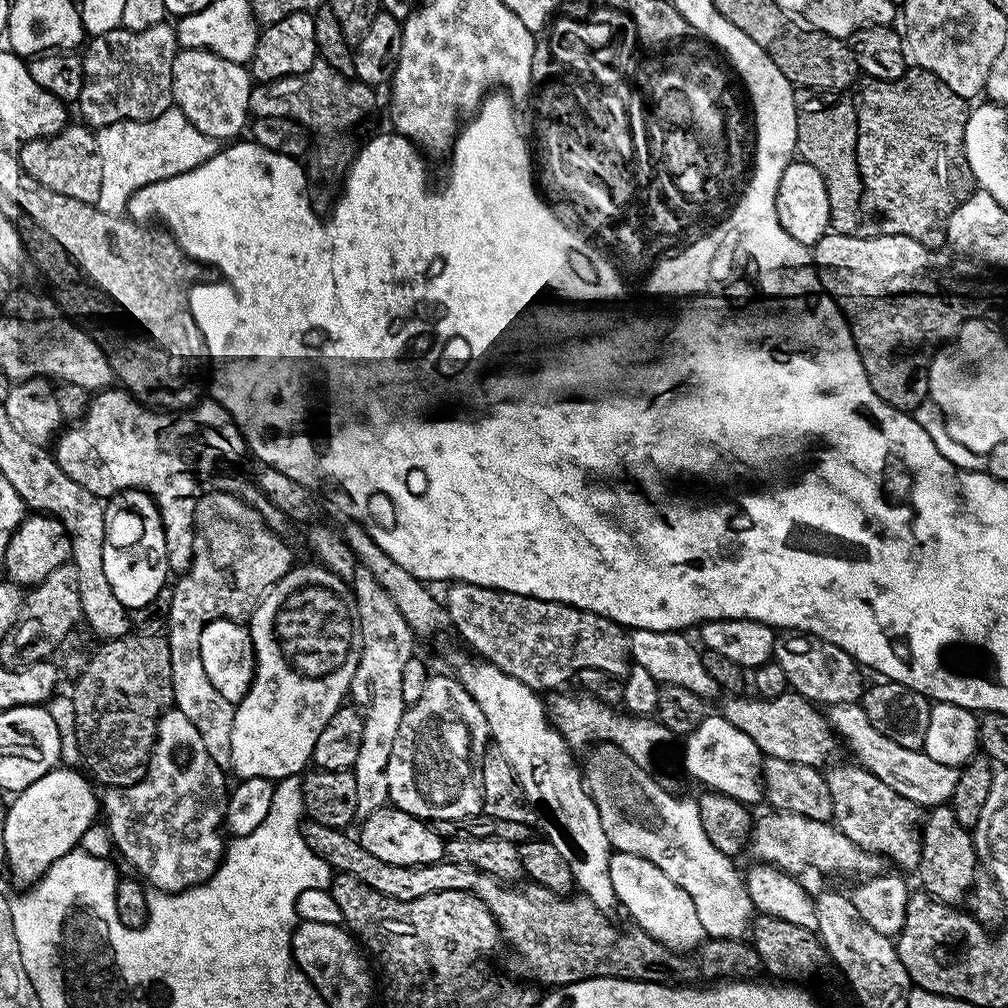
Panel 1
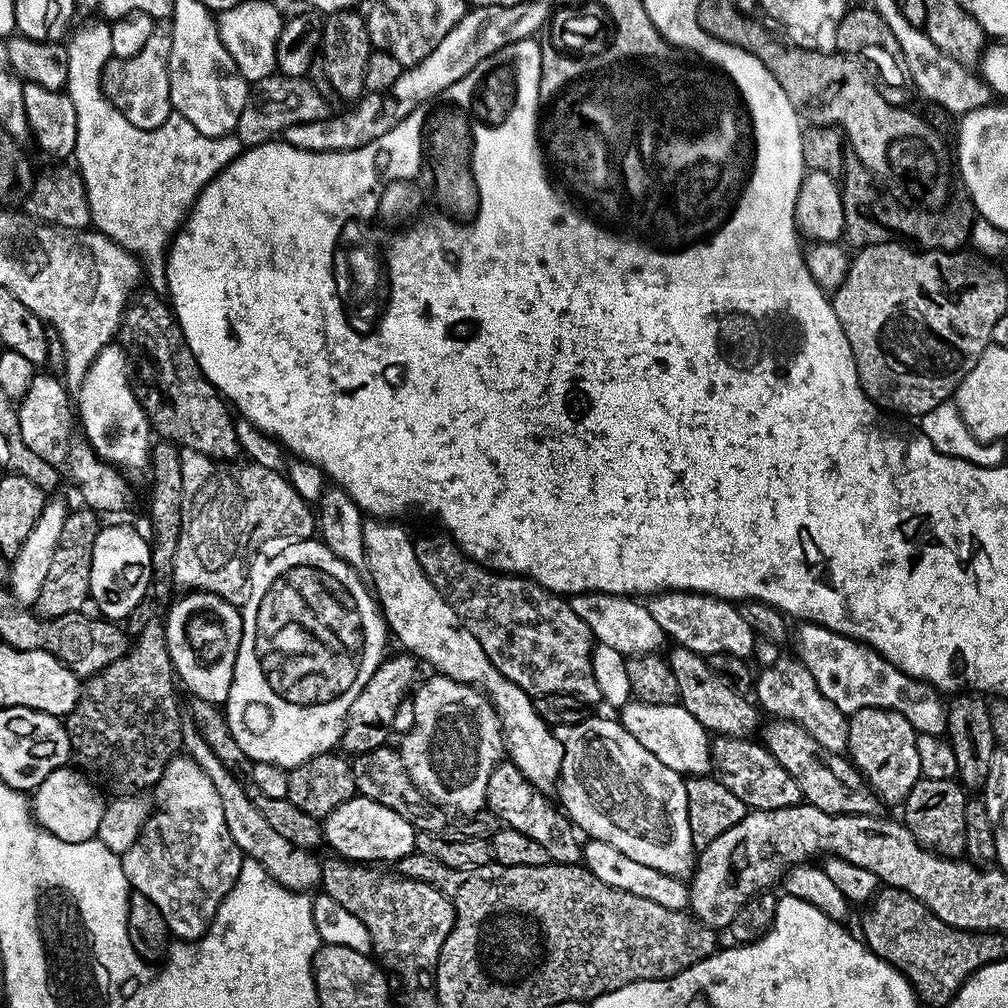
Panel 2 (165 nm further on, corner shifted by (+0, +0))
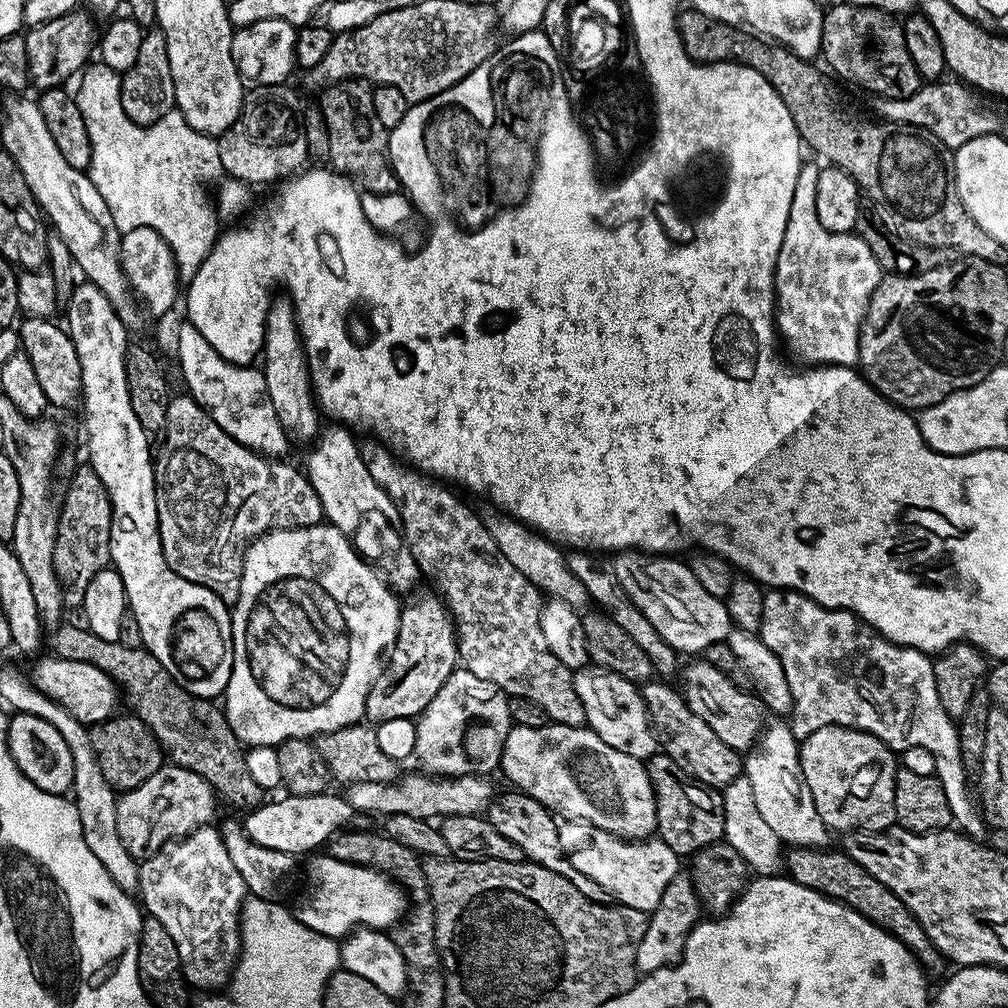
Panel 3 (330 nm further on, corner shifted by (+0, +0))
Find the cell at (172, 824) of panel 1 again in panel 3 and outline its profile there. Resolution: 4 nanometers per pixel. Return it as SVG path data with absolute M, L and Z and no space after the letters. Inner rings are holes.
M201 826L179 840L169 840L139 869L138 896L143 911L158 918L174 938L185 981L193 989L223 989L232 979L240 954L240 910L246 889L242 874L226 854L219 827Z

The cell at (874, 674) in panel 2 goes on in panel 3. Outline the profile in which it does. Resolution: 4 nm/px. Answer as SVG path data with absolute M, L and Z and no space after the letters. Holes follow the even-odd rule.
M791 590L765 591L758 635L762 643L774 650L778 662L782 662L792 695L790 727L798 738L808 736L822 726L837 724L874 734L897 754L910 747L925 747L936 760L951 762L962 755L960 733L946 710L942 710L942 702L938 702L932 660L925 653L886 639L855 612L824 608L809 596Z

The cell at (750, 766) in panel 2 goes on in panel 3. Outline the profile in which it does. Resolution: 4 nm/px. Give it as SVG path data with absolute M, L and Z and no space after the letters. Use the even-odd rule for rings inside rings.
M648 682L643 685L644 705L648 708L648 719L652 722L652 731L656 734L663 755L674 758L682 770L686 770L701 784L707 784L713 790L723 790L742 775L741 753L734 751L698 714L690 710L683 695L671 688L671 683Z

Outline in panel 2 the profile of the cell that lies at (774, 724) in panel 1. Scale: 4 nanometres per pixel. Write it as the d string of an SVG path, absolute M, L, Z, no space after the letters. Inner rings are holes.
M679 646L673 649L672 653L667 653L666 659L670 670L674 670L680 703L684 708L690 710L690 714L694 714L694 718L698 718L698 722L702 722L702 726L707 728L709 733L716 736L751 737L752 731L756 727L757 731L762 724L757 705L751 699L748 701L743 691L737 690L725 677L715 672L699 652Z

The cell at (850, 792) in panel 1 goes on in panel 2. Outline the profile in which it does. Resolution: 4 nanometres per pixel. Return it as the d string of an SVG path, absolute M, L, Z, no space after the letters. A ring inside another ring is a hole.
M783 718L769 721L762 728L762 743L769 754L786 768L790 777L797 780L807 803L818 810L826 810L826 814L839 816L875 816L881 811L880 797L868 787L867 780L847 755L826 750L826 746L822 746L822 742L818 742L818 738L798 722Z

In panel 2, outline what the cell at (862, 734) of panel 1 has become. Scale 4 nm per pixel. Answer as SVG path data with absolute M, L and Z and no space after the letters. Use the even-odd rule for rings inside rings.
M781 658L773 665L761 667L754 680L755 688L757 696L755 699L765 713L772 712L768 714L798 722L806 730L810 730L810 734L814 734L814 738L818 738L818 742L822 742L826 750L847 753L848 716L842 710L838 710L834 702L830 702L830 698L822 694L822 690L818 690L814 682L814 674L810 674L808 667L799 658L792 658L792 660Z

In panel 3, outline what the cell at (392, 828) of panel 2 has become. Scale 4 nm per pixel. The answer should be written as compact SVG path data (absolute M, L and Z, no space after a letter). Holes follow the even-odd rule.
M319 792L313 796L293 796L284 794L281 800L269 799L260 805L259 808L253 808L247 813L248 817L243 817L244 833L254 842L258 842L258 846L266 846L270 850L278 850L279 852L289 852L291 856L303 857L303 852L312 854L317 851L319 846L327 845L328 839L337 835L341 830L347 829L348 824L354 815L352 803L343 795L332 796L328 792Z

